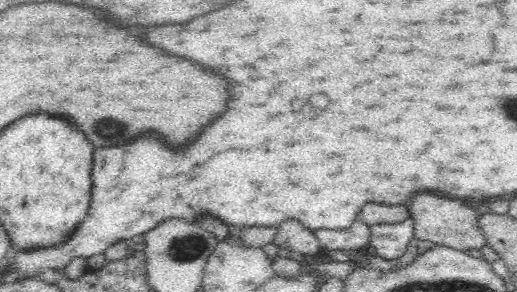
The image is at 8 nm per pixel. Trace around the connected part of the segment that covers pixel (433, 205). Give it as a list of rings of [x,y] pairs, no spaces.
[[[415,195],[411,207],[408,207],[410,217],[415,222],[415,235],[417,239],[430,241],[437,246],[452,247],[455,250],[467,252],[471,249],[481,250],[485,243],[483,230],[479,226],[479,215],[459,199],[443,199],[437,195]]]

